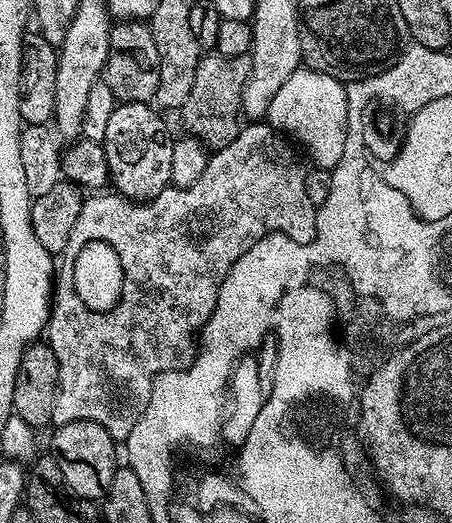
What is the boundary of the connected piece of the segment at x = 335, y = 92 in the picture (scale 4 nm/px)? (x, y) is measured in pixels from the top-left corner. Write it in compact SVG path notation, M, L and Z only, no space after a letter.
M298 69L275 92L267 122L274 131L288 136L302 152L305 150L314 168L339 167L349 128L349 92L346 84L327 73Z

